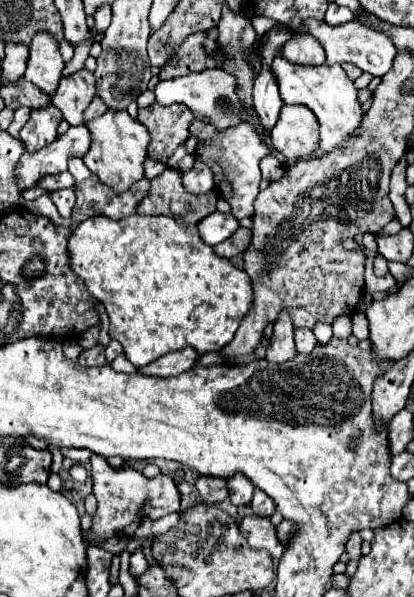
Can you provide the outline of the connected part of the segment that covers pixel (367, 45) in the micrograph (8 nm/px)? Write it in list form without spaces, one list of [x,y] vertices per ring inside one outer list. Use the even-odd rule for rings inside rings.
[[[305,19],[303,21],[303,31],[307,35],[313,35],[323,45],[329,65],[353,63],[355,67],[359,67],[365,73],[371,73],[373,77],[383,77],[391,69],[393,59],[397,55],[397,49],[393,47],[393,43],[389,43],[389,37],[373,31],[371,27],[365,27],[357,19],[353,19],[349,23],[343,23],[343,25],[327,25],[325,21]]]

